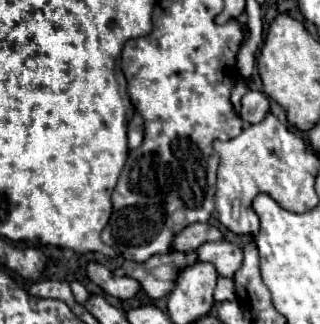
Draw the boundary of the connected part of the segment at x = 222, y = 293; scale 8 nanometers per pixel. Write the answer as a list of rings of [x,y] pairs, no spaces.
[[[220,277],[218,285],[216,285],[216,291],[214,291],[214,299],[216,301],[234,301],[236,299],[234,281],[228,279],[228,277]]]

